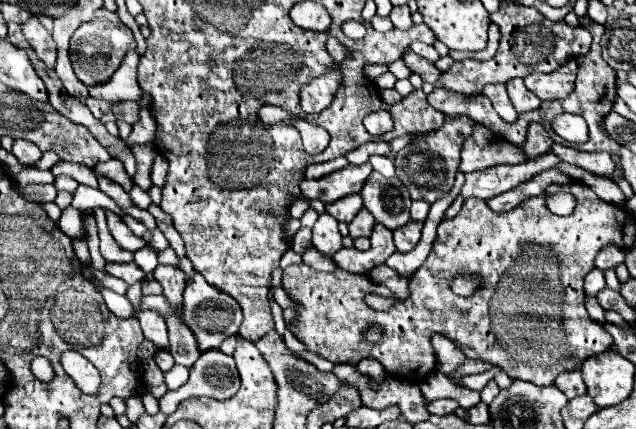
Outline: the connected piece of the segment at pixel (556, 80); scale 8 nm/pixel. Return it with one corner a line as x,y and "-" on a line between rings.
569,58
561,68
555,72
531,72
525,78
525,86
535,92
541,100
563,100
575,88
575,76
579,70
577,58

